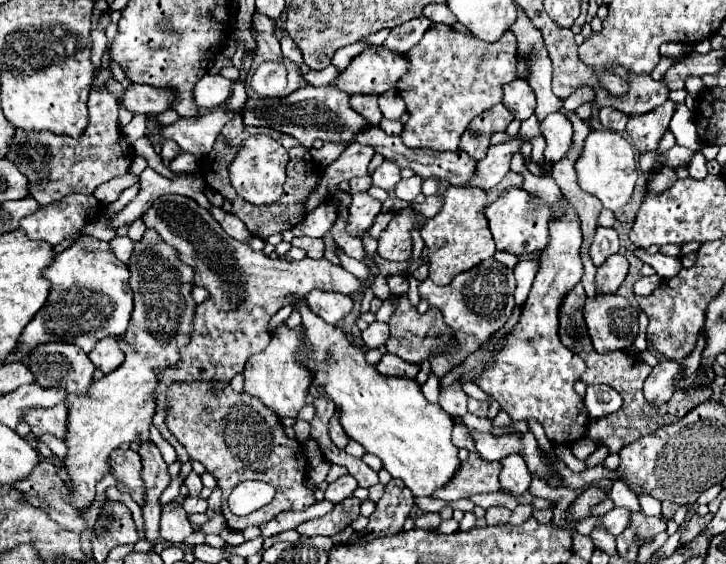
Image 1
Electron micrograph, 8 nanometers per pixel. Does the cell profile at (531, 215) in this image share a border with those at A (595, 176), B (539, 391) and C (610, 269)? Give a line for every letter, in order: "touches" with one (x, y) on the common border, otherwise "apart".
A: apart
B: touches (548, 233)
C: apart

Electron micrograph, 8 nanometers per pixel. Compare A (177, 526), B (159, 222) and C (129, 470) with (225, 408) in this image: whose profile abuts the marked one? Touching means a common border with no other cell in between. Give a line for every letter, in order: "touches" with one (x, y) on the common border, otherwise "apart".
A: apart
B: touches (190, 380)
C: apart

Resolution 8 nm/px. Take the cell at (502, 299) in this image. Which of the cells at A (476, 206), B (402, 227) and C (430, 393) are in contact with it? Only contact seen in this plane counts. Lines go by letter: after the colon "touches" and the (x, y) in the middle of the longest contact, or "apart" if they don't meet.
A: touches (458, 273)
B: apart
C: touches (435, 376)

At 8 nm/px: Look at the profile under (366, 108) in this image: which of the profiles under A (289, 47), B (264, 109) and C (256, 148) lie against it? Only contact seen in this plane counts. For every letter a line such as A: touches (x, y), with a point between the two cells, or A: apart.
A: apart
B: touches (358, 112)
C: apart

